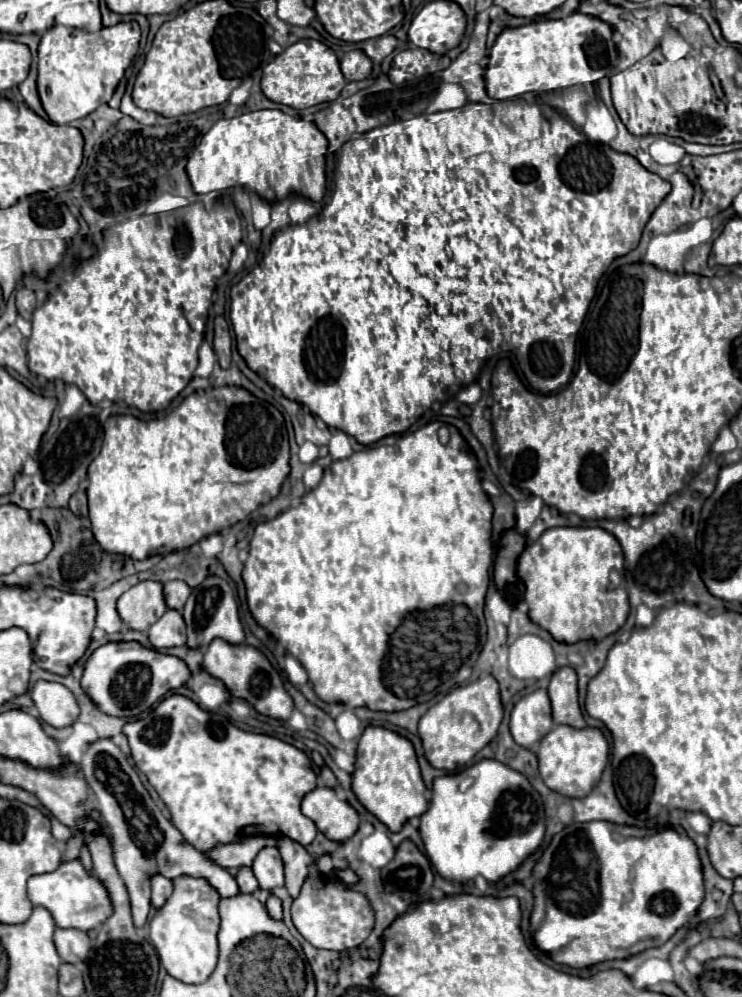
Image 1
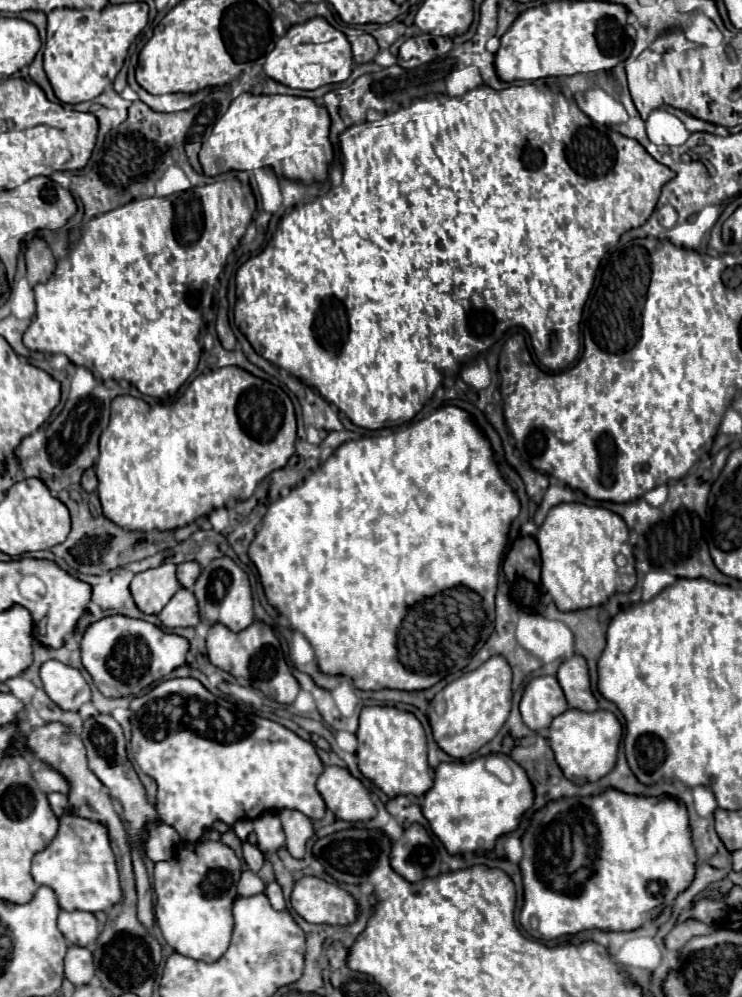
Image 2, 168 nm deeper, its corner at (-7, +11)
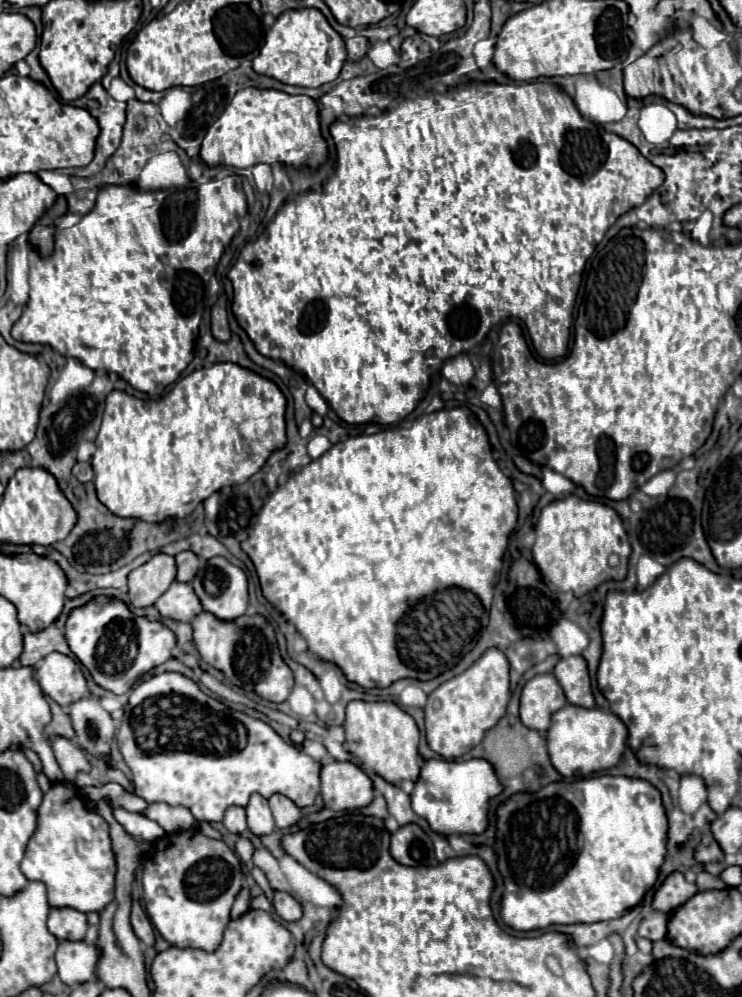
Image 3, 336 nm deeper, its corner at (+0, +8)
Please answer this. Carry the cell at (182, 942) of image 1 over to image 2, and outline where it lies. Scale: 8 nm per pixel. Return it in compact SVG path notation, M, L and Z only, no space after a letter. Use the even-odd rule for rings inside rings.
M180 841L174 857L154 865L153 890L157 897L154 915L166 943L180 955L214 963L230 945L232 903L238 897L242 867L234 849L222 841Z

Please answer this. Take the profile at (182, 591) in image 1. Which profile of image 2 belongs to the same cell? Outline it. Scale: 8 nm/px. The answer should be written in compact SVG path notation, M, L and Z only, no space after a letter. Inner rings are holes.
M184 561L178 565L178 581L182 583L182 587L186 589L192 589L198 575L200 575L200 565L196 561Z

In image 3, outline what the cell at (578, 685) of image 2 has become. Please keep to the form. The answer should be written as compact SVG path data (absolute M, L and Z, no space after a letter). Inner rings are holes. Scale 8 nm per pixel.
M583 656L561 658L553 670L553 676L561 684L569 704L575 704L581 708L595 708L591 678L589 678L587 662L583 660Z

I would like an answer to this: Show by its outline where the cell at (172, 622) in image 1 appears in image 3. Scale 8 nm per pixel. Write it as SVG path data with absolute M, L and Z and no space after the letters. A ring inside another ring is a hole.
M173 582L165 594L155 602L155 608L163 618L171 618L177 622L191 622L197 614L203 612L199 606L199 598L191 590L191 584Z

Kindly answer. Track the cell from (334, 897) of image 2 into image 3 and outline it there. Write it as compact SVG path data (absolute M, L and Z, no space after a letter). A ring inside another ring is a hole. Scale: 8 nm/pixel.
M275 892L275 910L283 920L299 920L303 916L301 904L289 892Z

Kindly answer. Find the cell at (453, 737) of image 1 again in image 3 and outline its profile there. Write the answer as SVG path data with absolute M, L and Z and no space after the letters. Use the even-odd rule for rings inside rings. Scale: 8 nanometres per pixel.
M489 648L471 668L463 674L443 682L429 694L425 706L425 728L427 744L433 752L447 760L461 758L465 752L475 748L487 730L491 730L507 710L509 702L509 662L497 648Z

